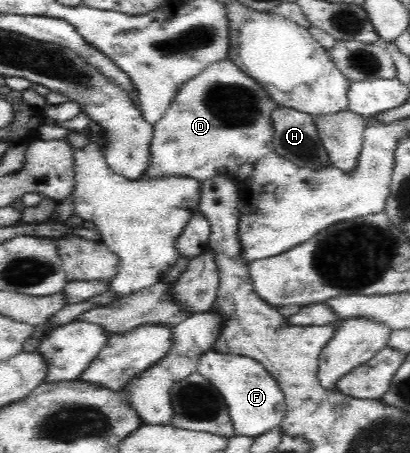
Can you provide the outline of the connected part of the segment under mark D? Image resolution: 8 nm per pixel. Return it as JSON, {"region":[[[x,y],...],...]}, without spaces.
{"region":[[[233,61],[207,66],[177,94],[167,113],[153,124],[149,166],[141,177],[184,176],[202,183],[216,176],[233,176],[242,164],[254,163],[274,150],[272,115],[279,105]]]}

